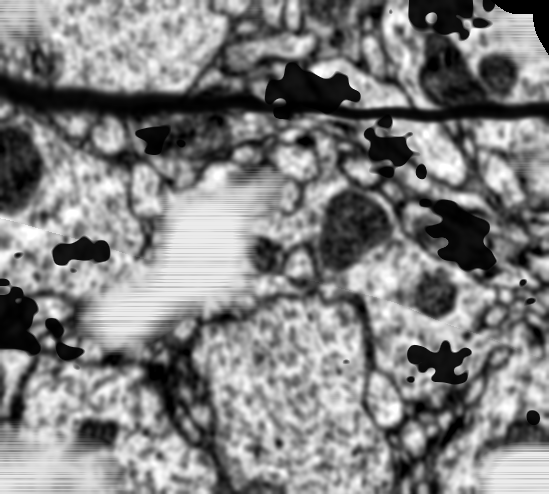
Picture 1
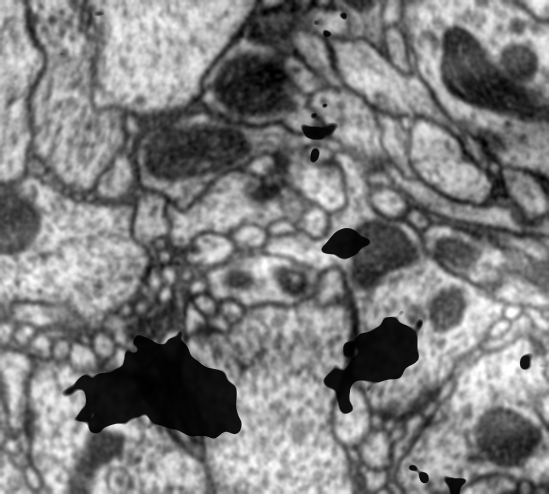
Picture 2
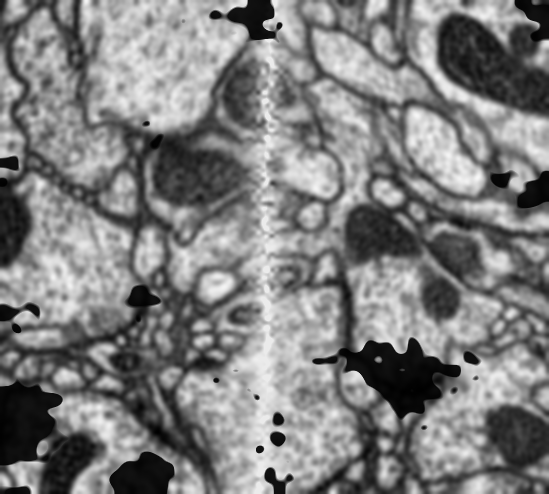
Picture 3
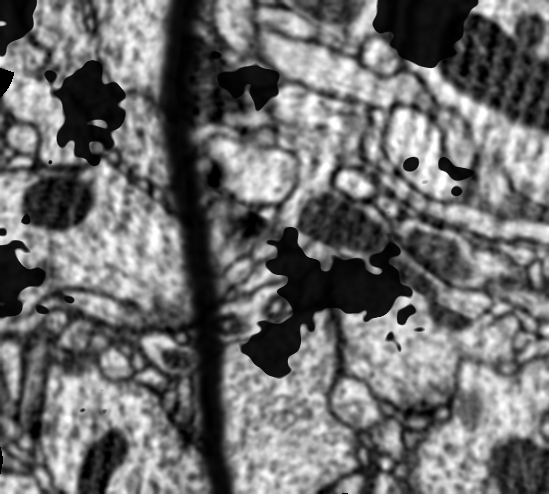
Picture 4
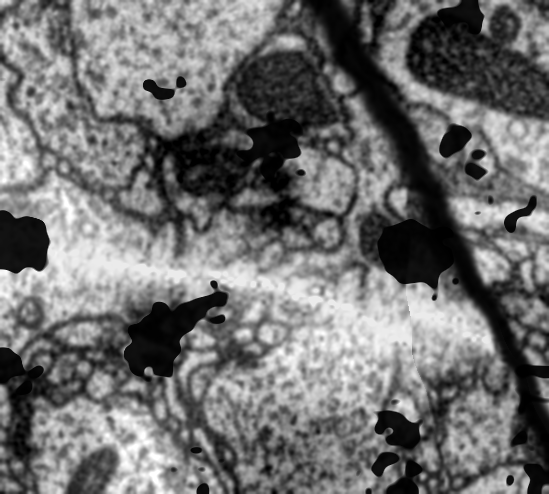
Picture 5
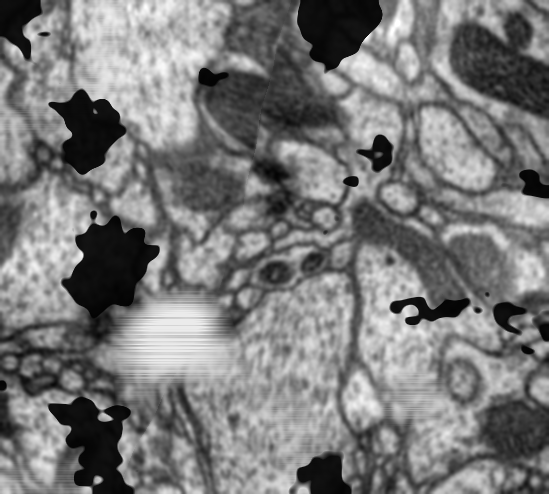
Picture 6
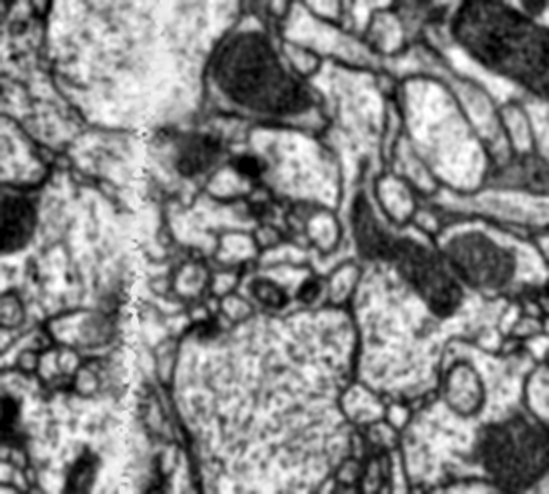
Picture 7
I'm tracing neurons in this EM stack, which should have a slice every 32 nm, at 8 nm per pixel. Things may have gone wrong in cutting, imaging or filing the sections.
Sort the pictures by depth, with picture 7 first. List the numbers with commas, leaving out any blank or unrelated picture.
7, 6, 5, 4, 3, 2, 1

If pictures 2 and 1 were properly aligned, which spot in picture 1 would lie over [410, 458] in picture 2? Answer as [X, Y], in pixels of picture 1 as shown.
[445, 456]

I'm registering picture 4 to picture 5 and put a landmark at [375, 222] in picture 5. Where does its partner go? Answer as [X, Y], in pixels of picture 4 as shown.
[320, 200]

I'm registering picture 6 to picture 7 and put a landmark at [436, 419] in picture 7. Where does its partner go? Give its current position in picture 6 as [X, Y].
[438, 411]

